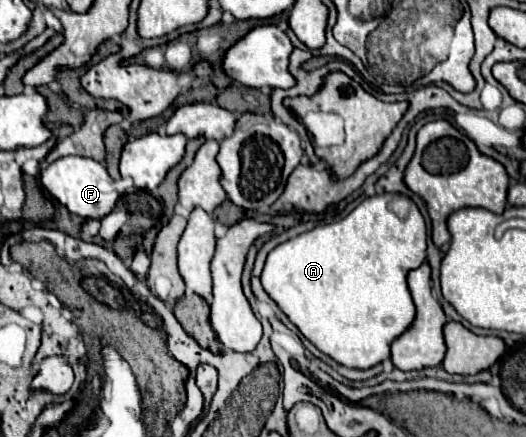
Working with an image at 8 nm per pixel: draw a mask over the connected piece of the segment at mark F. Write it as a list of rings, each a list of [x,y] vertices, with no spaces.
[[[65,156],[53,164],[47,164],[43,160],[41,162],[41,184],[57,202],[67,206],[69,212],[73,212],[81,218],[103,218],[105,214],[109,214],[115,208],[115,204],[119,200],[119,192],[115,190],[105,164],[101,164],[93,158]]]

